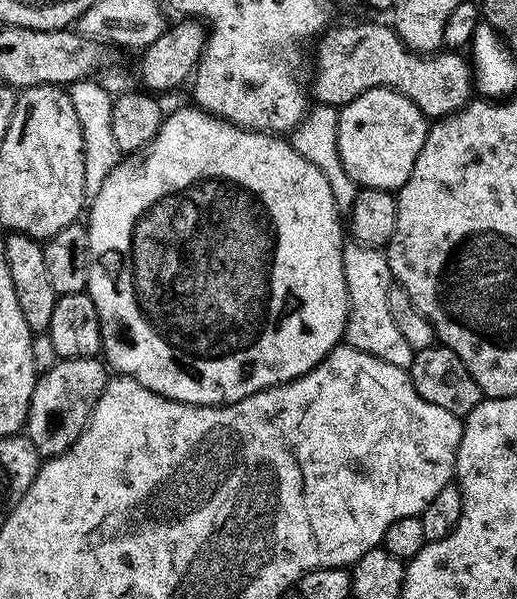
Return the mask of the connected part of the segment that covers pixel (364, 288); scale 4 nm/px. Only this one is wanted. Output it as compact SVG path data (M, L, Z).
M350 241L343 246L342 264L350 302L346 318L345 346L355 347L364 353L372 353L380 357L380 361L388 361L388 365L408 369L414 360L416 347L406 340L406 335L402 332L393 309L390 308L392 276L385 250L363 247L361 243Z

